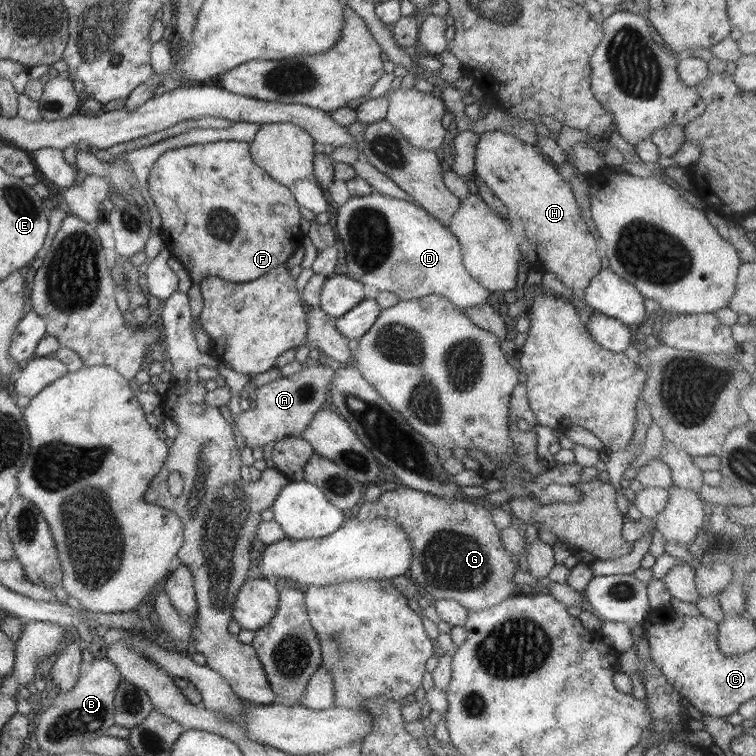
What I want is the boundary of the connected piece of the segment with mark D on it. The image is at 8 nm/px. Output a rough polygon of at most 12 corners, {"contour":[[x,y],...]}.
{"contour":[[377,193],[337,207],[345,275],[401,301],[496,304],[451,232]]}

